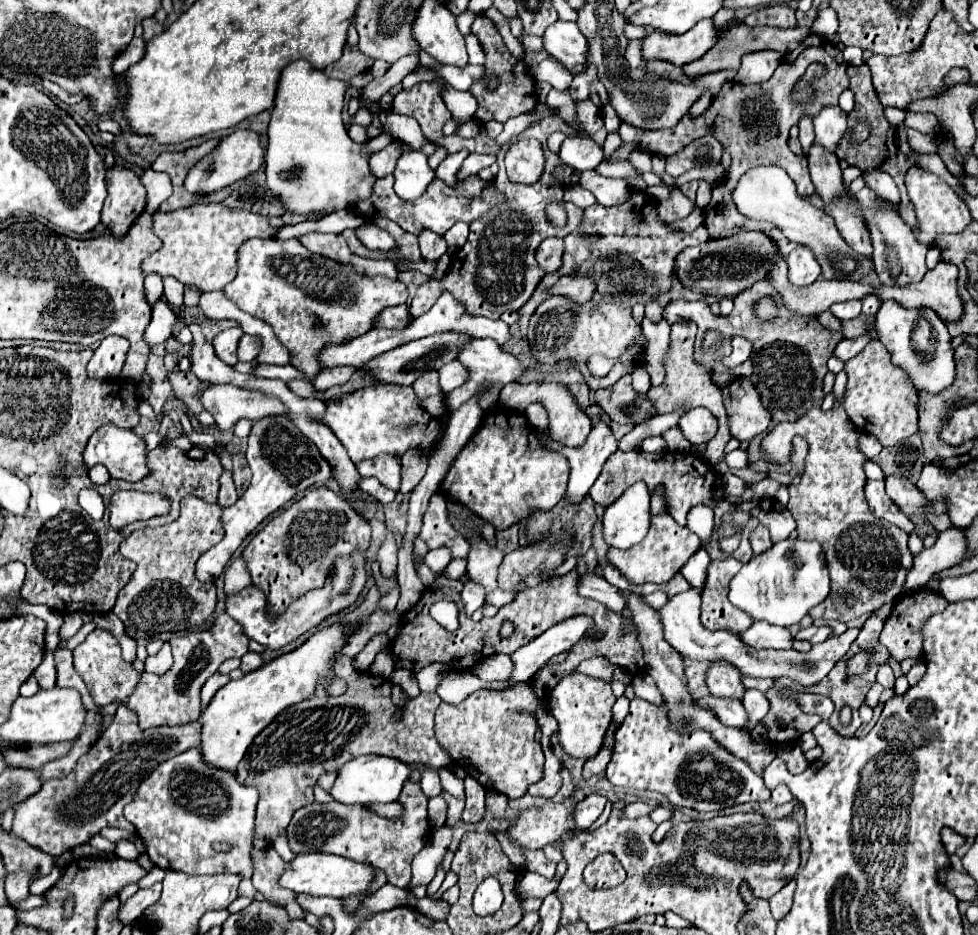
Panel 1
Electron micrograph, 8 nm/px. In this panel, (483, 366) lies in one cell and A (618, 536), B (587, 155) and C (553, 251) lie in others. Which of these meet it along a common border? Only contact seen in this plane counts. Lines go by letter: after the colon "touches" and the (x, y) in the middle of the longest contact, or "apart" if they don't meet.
A: apart
B: apart
C: apart

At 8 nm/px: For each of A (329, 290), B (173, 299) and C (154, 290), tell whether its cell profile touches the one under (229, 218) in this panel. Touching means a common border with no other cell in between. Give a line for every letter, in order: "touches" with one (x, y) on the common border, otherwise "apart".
A: touches (236, 255)
B: touches (175, 278)
C: touches (155, 272)

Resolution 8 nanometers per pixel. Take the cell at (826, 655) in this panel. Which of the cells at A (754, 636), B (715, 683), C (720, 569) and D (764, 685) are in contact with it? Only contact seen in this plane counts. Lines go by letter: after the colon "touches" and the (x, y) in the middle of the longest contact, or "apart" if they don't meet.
A: touches (762, 648)
B: touches (728, 663)
C: touches (706, 626)
D: touches (758, 678)

